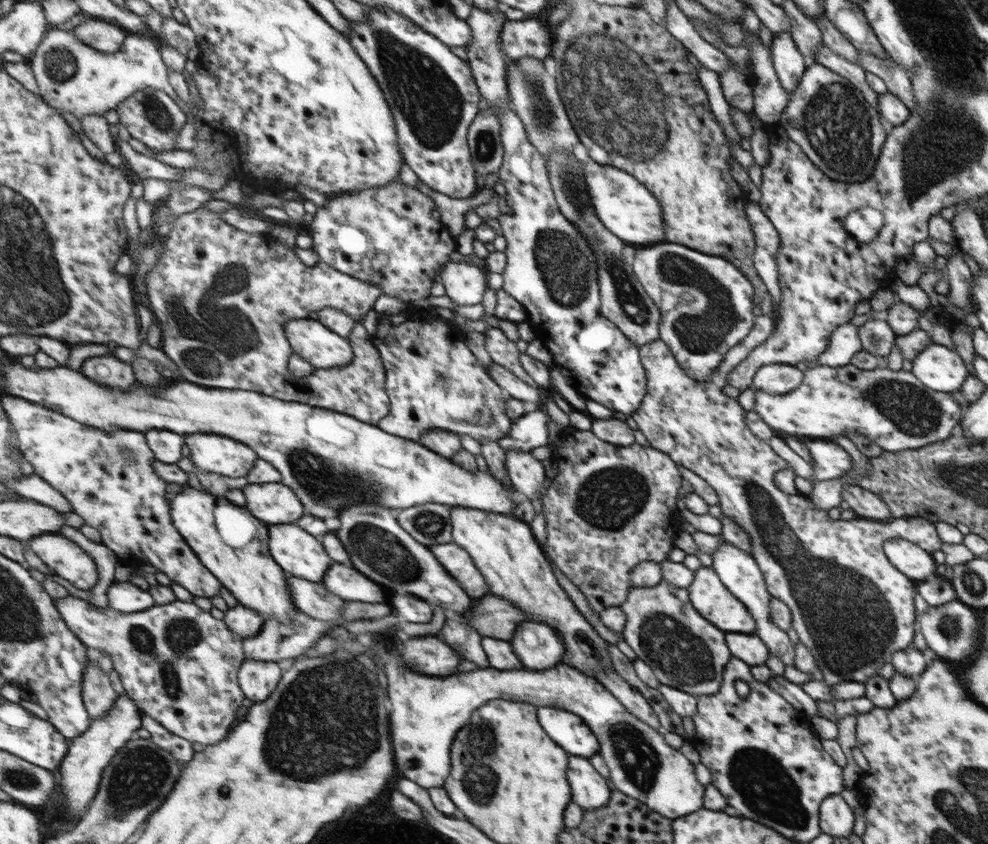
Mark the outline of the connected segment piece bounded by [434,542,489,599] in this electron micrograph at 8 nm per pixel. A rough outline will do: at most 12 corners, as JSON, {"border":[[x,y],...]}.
{"border":[[461,545],[434,546],[437,560],[471,597],[488,581]]}

